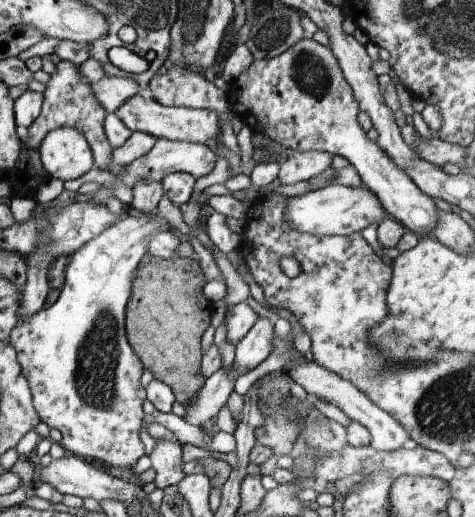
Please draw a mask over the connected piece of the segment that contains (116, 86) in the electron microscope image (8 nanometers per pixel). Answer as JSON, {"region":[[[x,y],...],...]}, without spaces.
{"region":[[[128,73],[122,75],[106,75],[92,84],[96,98],[107,113],[115,110],[130,97],[138,94],[140,85]]]}

